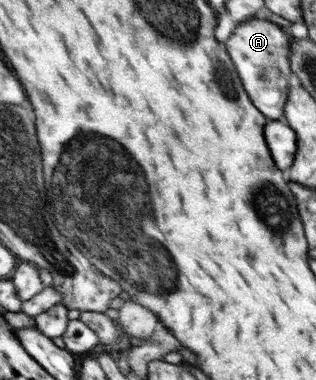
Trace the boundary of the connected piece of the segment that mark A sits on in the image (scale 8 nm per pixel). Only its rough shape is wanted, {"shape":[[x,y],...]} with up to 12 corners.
{"shape":[[257,17],[225,41],[229,58],[269,120],[283,119],[288,29]]}

